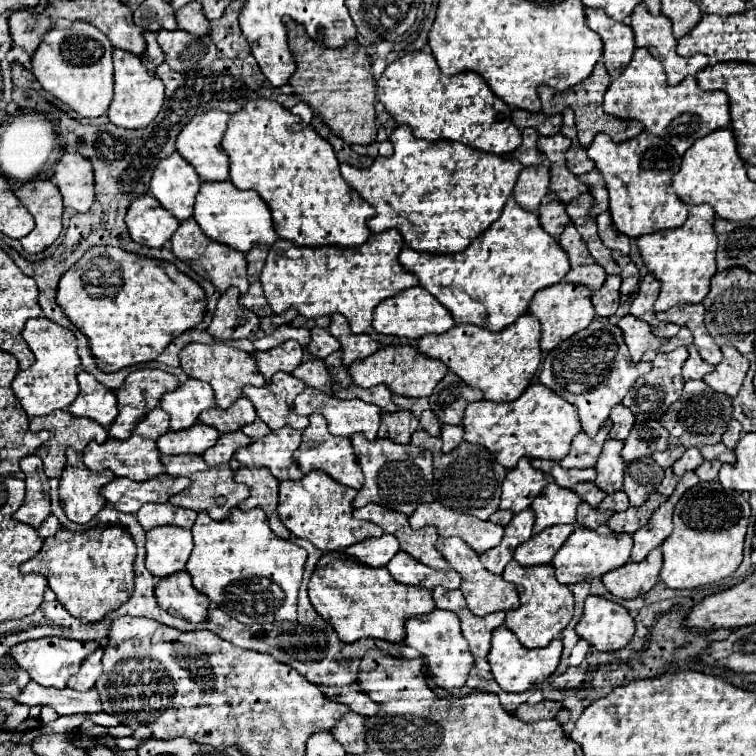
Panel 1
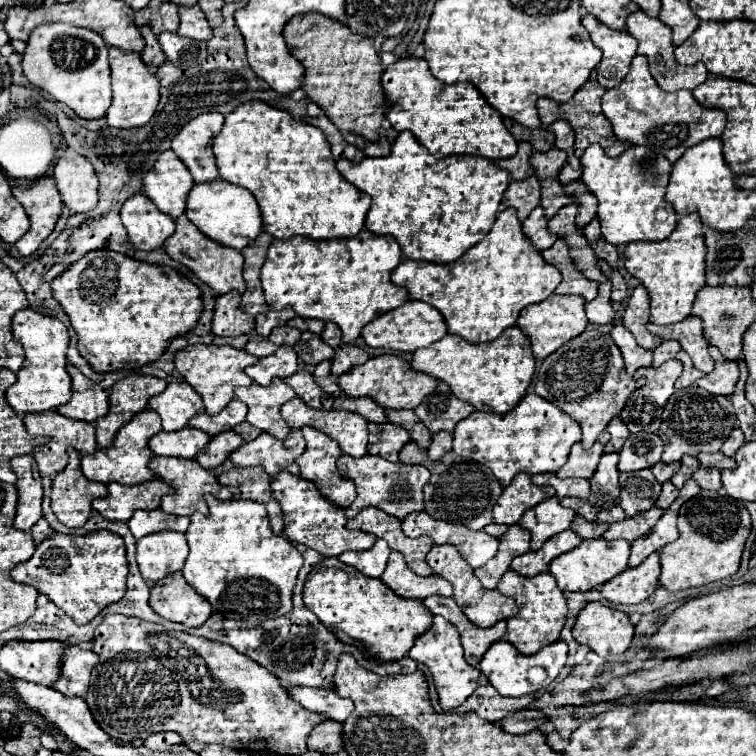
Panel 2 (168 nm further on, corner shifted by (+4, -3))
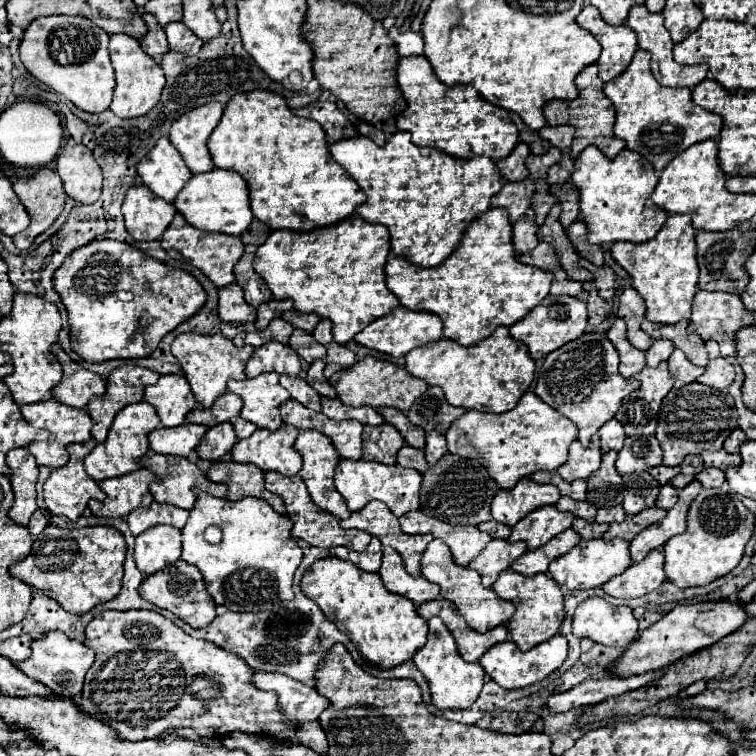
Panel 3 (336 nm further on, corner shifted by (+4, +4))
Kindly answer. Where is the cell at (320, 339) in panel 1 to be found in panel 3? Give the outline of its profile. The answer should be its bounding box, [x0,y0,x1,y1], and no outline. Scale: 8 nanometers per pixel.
[288,329,326,363]

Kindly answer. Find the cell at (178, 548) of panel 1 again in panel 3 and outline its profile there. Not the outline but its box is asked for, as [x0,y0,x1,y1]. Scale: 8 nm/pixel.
[134,525,182,575]

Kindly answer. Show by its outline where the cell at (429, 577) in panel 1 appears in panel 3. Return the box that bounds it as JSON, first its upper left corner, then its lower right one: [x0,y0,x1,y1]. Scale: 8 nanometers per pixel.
[378,547,440,605]

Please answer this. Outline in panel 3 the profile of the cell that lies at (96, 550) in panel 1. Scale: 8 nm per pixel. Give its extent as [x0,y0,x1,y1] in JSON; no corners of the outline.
[10,527,126,615]

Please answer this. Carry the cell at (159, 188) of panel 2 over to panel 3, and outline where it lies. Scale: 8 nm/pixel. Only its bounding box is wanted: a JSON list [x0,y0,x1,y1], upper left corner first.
[138,137,192,203]

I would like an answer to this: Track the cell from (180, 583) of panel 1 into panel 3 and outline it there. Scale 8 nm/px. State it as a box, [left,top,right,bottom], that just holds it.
[140,559,216,627]

